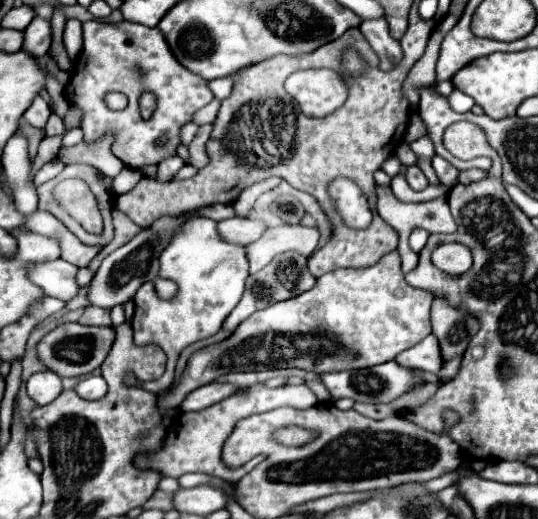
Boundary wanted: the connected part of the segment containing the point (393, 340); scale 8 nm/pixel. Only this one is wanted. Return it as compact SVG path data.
M398 251L382 255L370 267L330 271L318 277L310 291L256 311L228 339L194 353L176 391L168 393L168 397L158 397L158 409L178 407L190 391L232 371L298 367L322 375L392 361L398 353L432 333L430 305L434 297L430 293L428 303L426 293L404 281Z

